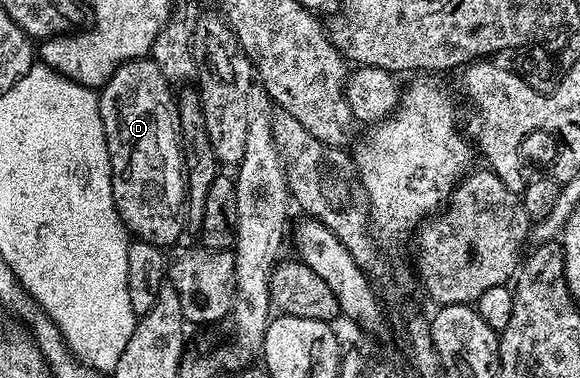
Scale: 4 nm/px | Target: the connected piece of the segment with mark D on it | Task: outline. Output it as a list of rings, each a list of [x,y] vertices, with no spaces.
[[[141,58],[139,60],[131,60],[122,66],[118,66],[118,70],[106,83],[104,87],[99,89],[100,97],[100,113],[102,114],[102,126],[106,134],[106,142],[108,143],[108,153],[110,154],[110,162],[112,163],[112,193],[114,194],[114,206],[118,210],[118,214],[122,218],[125,228],[135,239],[145,240],[146,243],[152,244],[155,248],[161,250],[167,249],[167,244],[172,244],[186,229],[186,185],[184,183],[184,153],[180,146],[180,120],[176,117],[176,96],[174,95],[173,85],[162,74],[162,70],[150,58]]]

